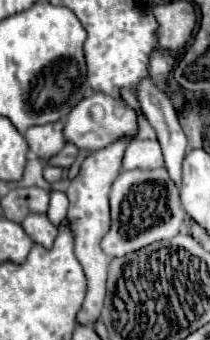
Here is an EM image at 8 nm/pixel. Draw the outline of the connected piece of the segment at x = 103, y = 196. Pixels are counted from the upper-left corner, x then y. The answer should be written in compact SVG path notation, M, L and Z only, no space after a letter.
M123 138L119 142L113 142L107 148L101 148L97 152L87 154L81 172L77 178L71 180L67 188L67 198L69 198L69 214L67 214L67 226L73 232L75 238L75 256L81 262L87 278L87 296L83 302L81 312L77 314L79 322L91 324L99 318L99 312L103 308L103 298L105 298L105 280L107 280L107 266L109 258L103 254L99 242L109 230L109 188L115 176L119 174L121 168L121 158L125 152L129 138Z

